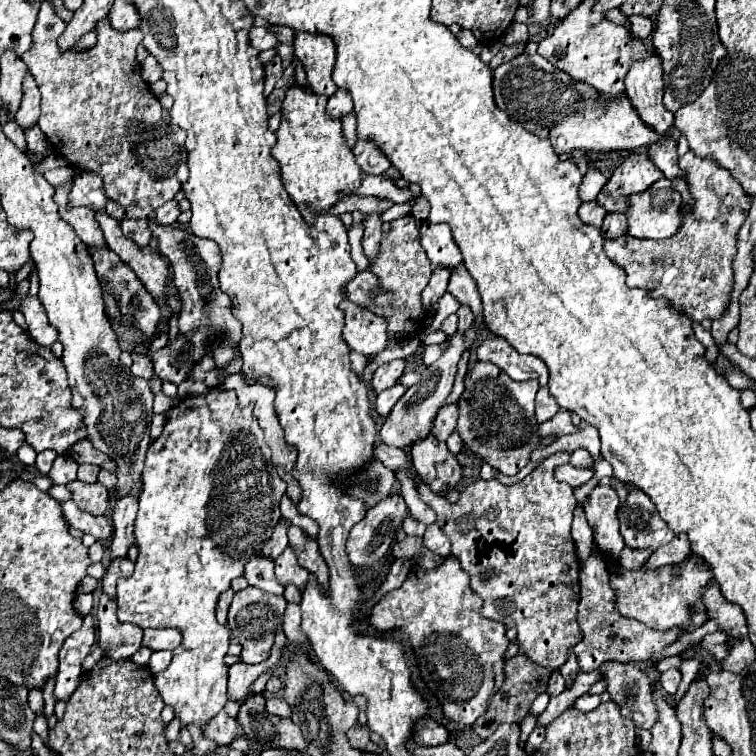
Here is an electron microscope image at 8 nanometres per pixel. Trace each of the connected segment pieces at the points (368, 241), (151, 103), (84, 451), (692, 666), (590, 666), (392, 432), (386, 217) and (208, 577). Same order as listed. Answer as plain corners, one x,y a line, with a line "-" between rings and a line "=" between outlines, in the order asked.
372,213
372,215
368,215
368,219
364,223
364,237
362,237
364,255
368,257
370,263
374,263
380,253
380,239
382,239
380,213
=
44,1
44,3
42,3
42,7
40,7
40,13
38,13
36,27
34,27
34,31
32,31
32,47
30,47
30,49
28,49
28,51
26,51
20,59
28,65
28,71
30,71
30,73
32,73
32,77
36,79
36,85
38,85
38,89
40,89
40,93
42,93
42,115
40,115
38,127
44,131
44,135
46,135
46,137
48,137
48,141
52,143
54,153
62,155
62,157
64,157
70,165
74,165
74,167
78,167
78,169
82,169
82,171
90,171
90,173
100,175
100,177
102,177
102,181
104,181
104,191
106,191
106,197
108,197
110,201
114,201
114,203
122,205
122,207
124,207
124,215
126,215
126,217
130,217
130,219
144,219
144,217
152,217
152,215
154,215
154,211
156,211
160,205
164,205
166,201
174,199
174,195
180,191
182,183
188,179
186,147
184,147
184,135
186,135
186,131
182,131
180,127
178,127
178,129
174,129
174,127
168,123
168,121
170,121
168,111
166,111
166,109
162,109
160,101
152,95
152,91
150,91
148,83
144,83
144,81
142,81
142,77
140,77
140,63
136,61
136,47
138,47
138,45
142,42
144,37
143,33
139,28
129,30
129,33
122,33
121,31
112,29
108,21
110,21
110,19
108,19
108,17
104,17
104,19
100,19
100,21
96,23
98,43
96,43
96,47
94,47
94,49
88,49
88,51
80,52
72,51
60,53
57,38
64,32
67,24
60,17
58,17
56,13
54,13
54,9
50,7
50,3
48,3
48,1
=
84,439
82,443
76,443
70,449
70,453
72,453
76,463
96,463
96,465
108,469
110,473
116,473
116,465
112,463
112,459
108,455
102,455
100,451
96,451
88,439
=
699,648
696,649
696,652
697,654
694,657
684,660
679,668
682,673
682,679
675,695
674,707
683,697
684,693
688,690
690,683
696,678
696,675
701,668
701,660
698,655
=
592,545
590,557
580,565
580,603
578,603
578,625
582,627
582,639
576,643
574,653
578,657
582,671
594,671
604,661
620,663
654,663
652,657
678,641
682,629
654,631
644,623
638,623
630,617
620,615
616,609
616,591
610,585
610,575
606,571
604,559
598,555
598,549
=
470,327
466,333
454,333
450,337
450,345
448,349
444,351
444,355
432,363
424,373
422,373
422,381
412,385
400,399
398,403
394,405
394,409
390,411
390,415
386,417
382,429
380,429
380,441
390,445
390,447
410,447
414,441
418,439
424,439
426,433
430,433
430,427
432,427
432,421
436,417
436,411
442,407
442,403
446,401
446,395
450,395
452,391
452,385
454,385
454,375
456,375
456,365
460,361
460,355
472,345
476,337
476,329
=
413,202
406,204
394,204
390,209
386,210
382,215
381,219
383,222
391,222
399,217
404,216
411,212
=
210,389
208,393
198,395
198,397
186,397
186,399
182,399
178,403
176,409
172,409
168,413
168,419
166,419
166,425
164,425
162,435
156,441
152,441
152,445
148,447
146,467
144,467
144,473
142,473
142,481
144,481
144,487
142,487
142,495
140,495
140,509
138,509
136,523
134,523
134,543
138,547
138,559
136,559
134,573
130,577
124,577
124,579
118,581
118,587
116,587
118,619
120,619
120,623
134,623
134,625
138,625
142,629
148,629
148,627
174,627
174,629
178,629
182,633
182,643
180,643
178,649
174,649
172,663
168,665
166,671
154,675
154,685
158,687
158,693
164,699
164,703
168,707
172,707
174,717
180,719
180,725
182,727
180,727
178,741
186,749
190,749
192,737
190,737
188,727
192,725
192,727
202,729
214,715
218,715
222,711
222,707
226,703
228,665
224,663
224,655
226,655
228,645
230,645
230,629
226,625
220,625
218,619
216,619
216,603
218,603
218,597
220,597
220,593
224,593
226,589
230,589
232,579
244,575
244,565
254,555
258,555
262,551
266,539
270,539
270,535
272,535
272,529
282,519
278,507
280,507
280,497
286,491
286,483
280,479
280,475
276,473
276,467
270,461
270,449
264,443
264,431
260,429
258,421
252,417
252,407
238,409
234,391
220,391
220,389

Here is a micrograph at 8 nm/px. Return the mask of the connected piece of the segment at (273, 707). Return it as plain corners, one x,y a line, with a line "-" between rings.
274,695
268,699
266,703
266,711
270,711
272,715
278,715
278,717
290,717
292,711
290,711
290,705
286,703
286,699
282,699
280,695

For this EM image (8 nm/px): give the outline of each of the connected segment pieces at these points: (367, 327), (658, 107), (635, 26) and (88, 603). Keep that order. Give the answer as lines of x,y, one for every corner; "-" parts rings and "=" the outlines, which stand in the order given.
348,299
340,303
340,309
344,311
342,339
352,351
374,357
386,349
386,317
374,315
370,309
362,309
=
652,51
646,59
638,59
626,73
626,95
646,125
658,133
666,133
674,125
674,115
662,105
662,61
=
632,15
628,17
630,19
630,31
634,37
640,37
640,39
646,39
652,35
652,19
650,17
642,17
642,15
=
82,593
82,595
76,595
76,599
74,599
74,609
82,615
82,617
86,617
90,611
92,611
92,595
90,593

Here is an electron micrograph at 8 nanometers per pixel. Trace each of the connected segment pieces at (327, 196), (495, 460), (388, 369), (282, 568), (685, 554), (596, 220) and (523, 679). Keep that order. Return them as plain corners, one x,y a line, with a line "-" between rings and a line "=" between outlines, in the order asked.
294,85
282,103
282,121
276,131
276,147
272,151
274,159
282,167
282,179
286,181
286,191
292,201
302,207
302,215
312,223
312,213
326,213
338,197
338,191
352,193
362,183
362,169
354,161
354,153
342,139
342,123
338,119
326,117
328,97
318,97
308,93
304,87
=
480,361
466,375
466,389
458,401
460,419
456,431
474,455
482,457
504,475
516,475
528,463
530,453
538,443
550,443
554,439
536,437
538,423
534,417
534,397
538,387
540,385
534,381
518,383
510,379
494,363
=
396,359
396,361
390,361
388,365
378,367
376,373
374,373
374,379
372,379
372,387
380,393
380,391
396,385
396,381
402,375
404,367
406,367
406,361
404,359
=
290,547
274,561
274,573
276,579
286,587
286,585
296,585
298,589
304,589
306,581
308,581
308,571
304,567
298,565
294,551
290,551
=
676,535
668,545
656,549
650,559
644,563
644,569
658,569
662,565
676,565
690,557
690,543
686,535
=
586,201
580,205
578,209
578,217
586,223
586,225
594,225
594,227
600,227
602,225
602,219
606,215
606,209
600,207
596,201
=
516,655
516,657
508,659
508,661
504,663
504,683
502,683
502,687
498,689
498,693
494,693
494,697
492,697
492,701
490,701
486,713
472,725
472,731
474,731
480,739
486,739
486,737
490,737
490,735
496,731
496,727
498,727
500,723
520,723
520,721
528,715
532,701
534,701
542,691
546,691
546,683
548,683
550,673
552,673
550,669
544,669
544,667
534,665
534,663
532,663
528,657
524,657
524,655

